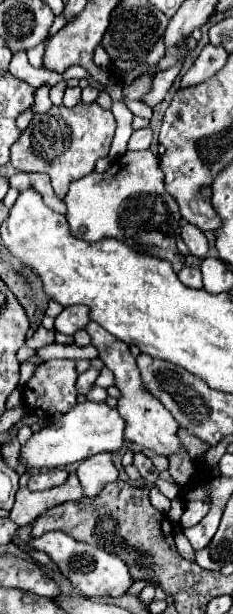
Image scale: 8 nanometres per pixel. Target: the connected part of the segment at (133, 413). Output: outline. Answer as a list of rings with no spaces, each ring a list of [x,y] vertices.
[[[94,321],[88,323],[86,331],[92,337],[92,345],[98,349],[100,359],[114,373],[116,387],[122,391],[122,397],[118,399],[118,411],[126,421],[126,439],[130,439],[136,445],[140,445],[144,449],[150,449],[158,455],[164,455],[164,457],[178,455],[178,451],[182,449],[182,443],[178,439],[178,421],[172,417],[172,413],[156,397],[152,397],[144,389],[142,379],[140,379],[140,371],[136,367],[136,359],[132,357],[128,345],[118,341],[116,337],[110,337],[110,333],[106,333],[106,329],[102,329]]]

